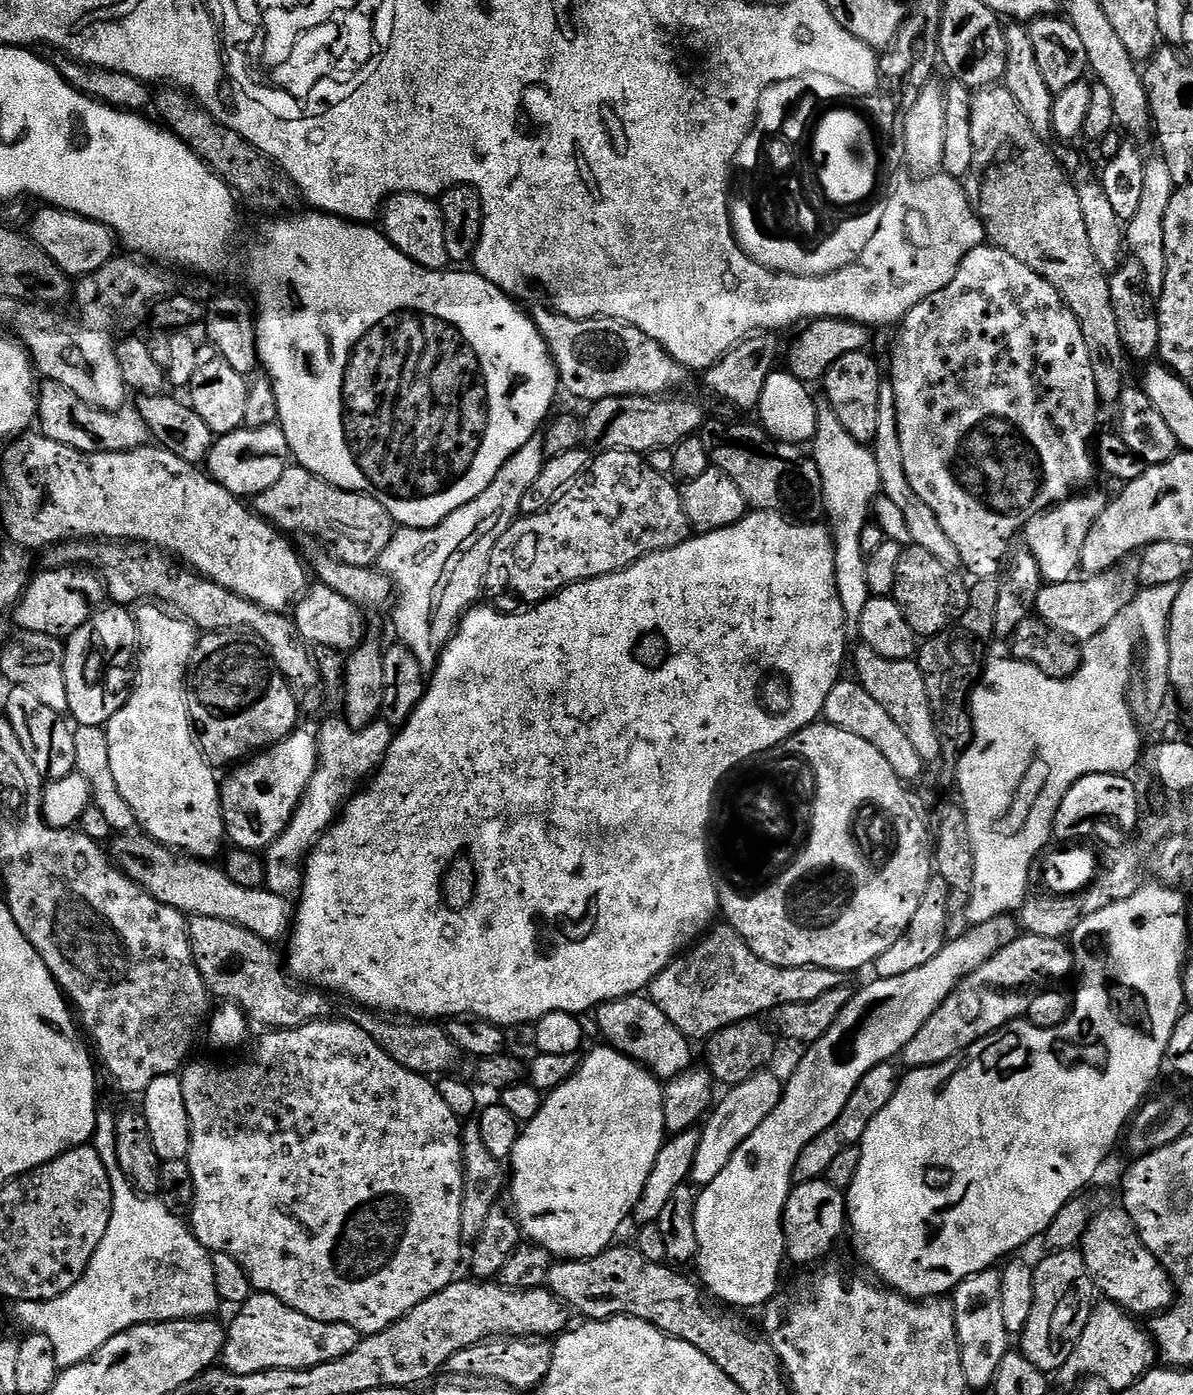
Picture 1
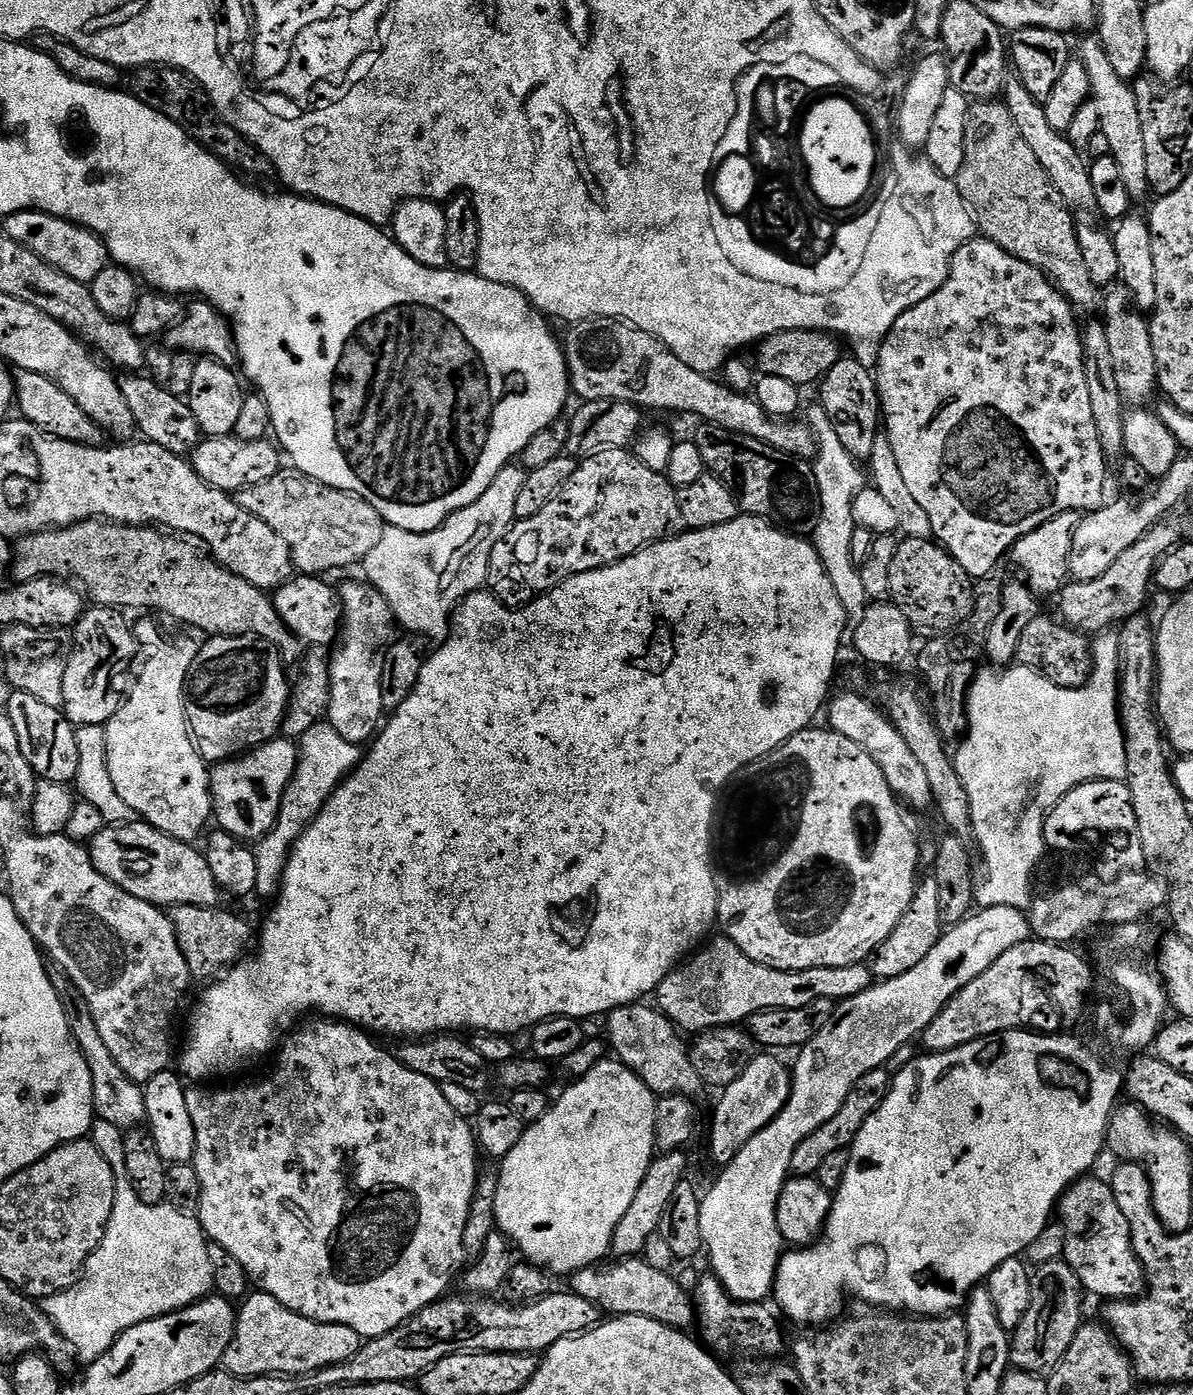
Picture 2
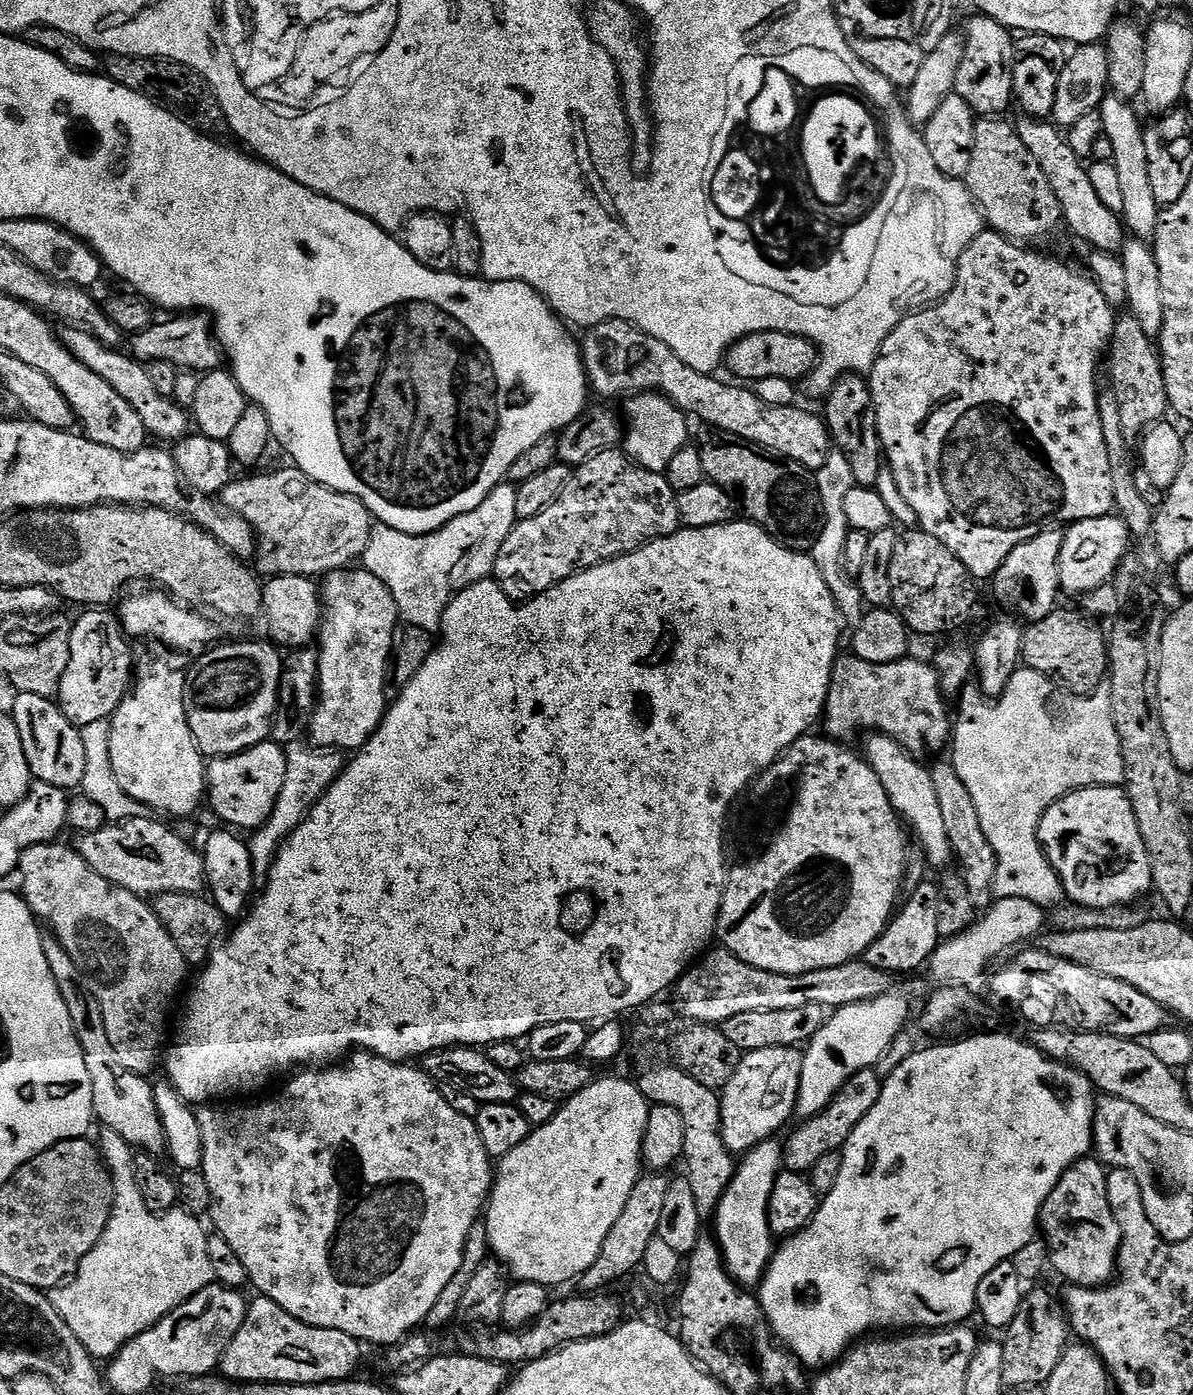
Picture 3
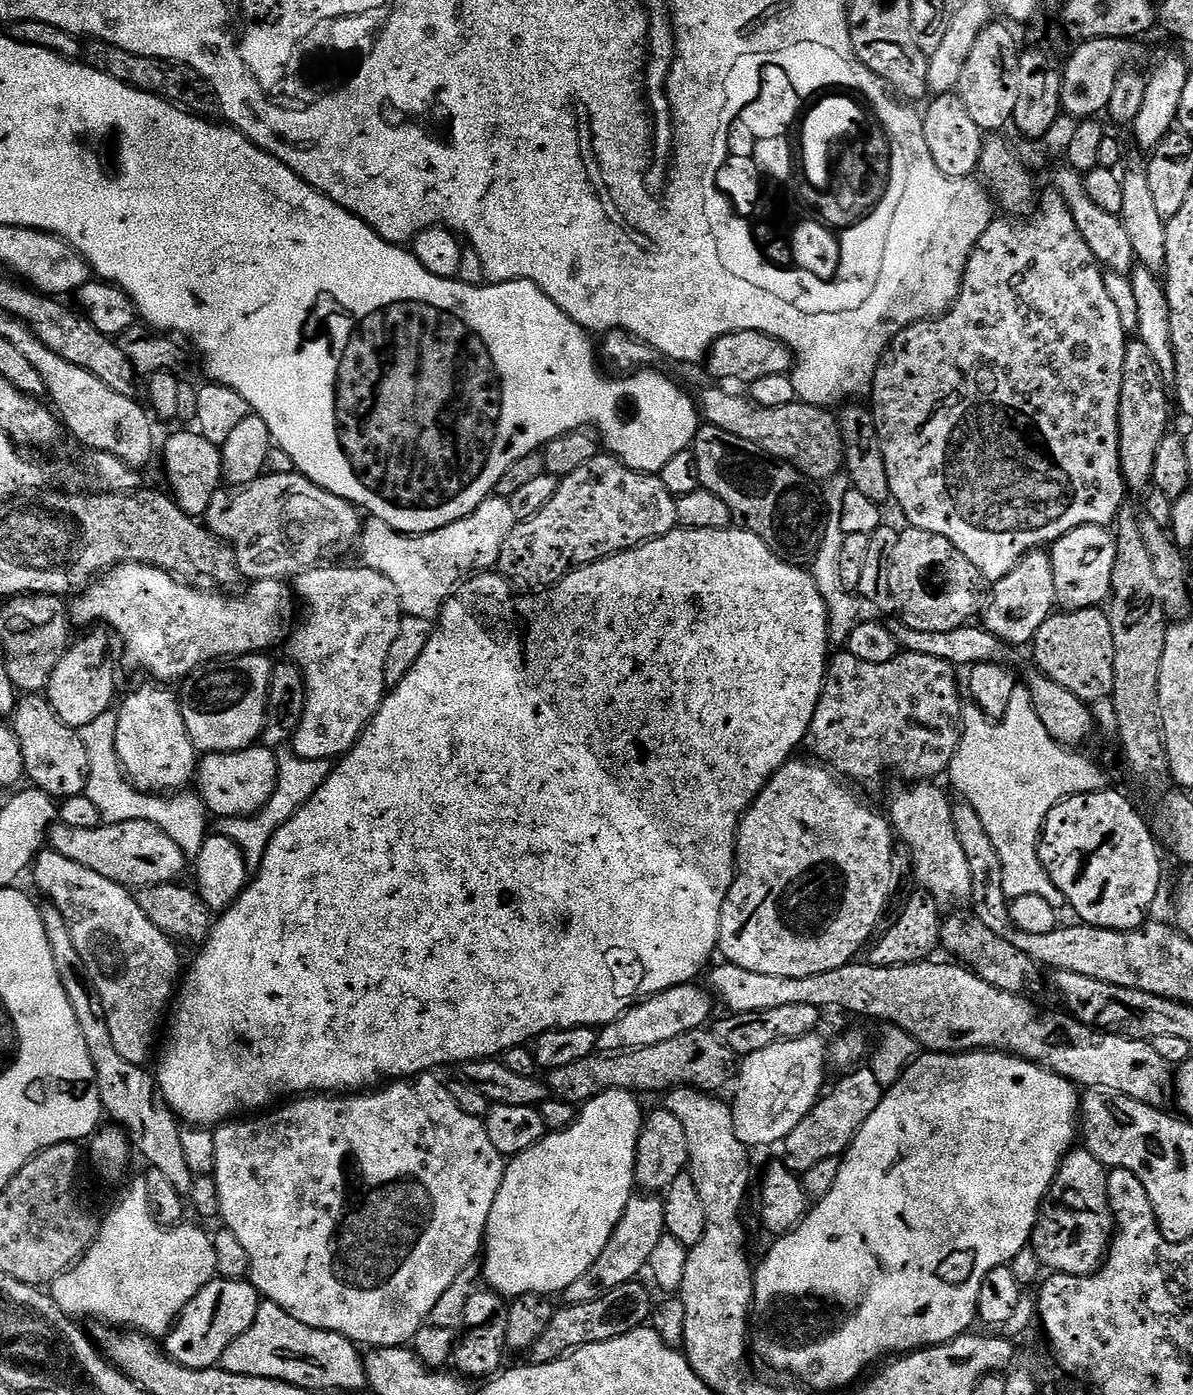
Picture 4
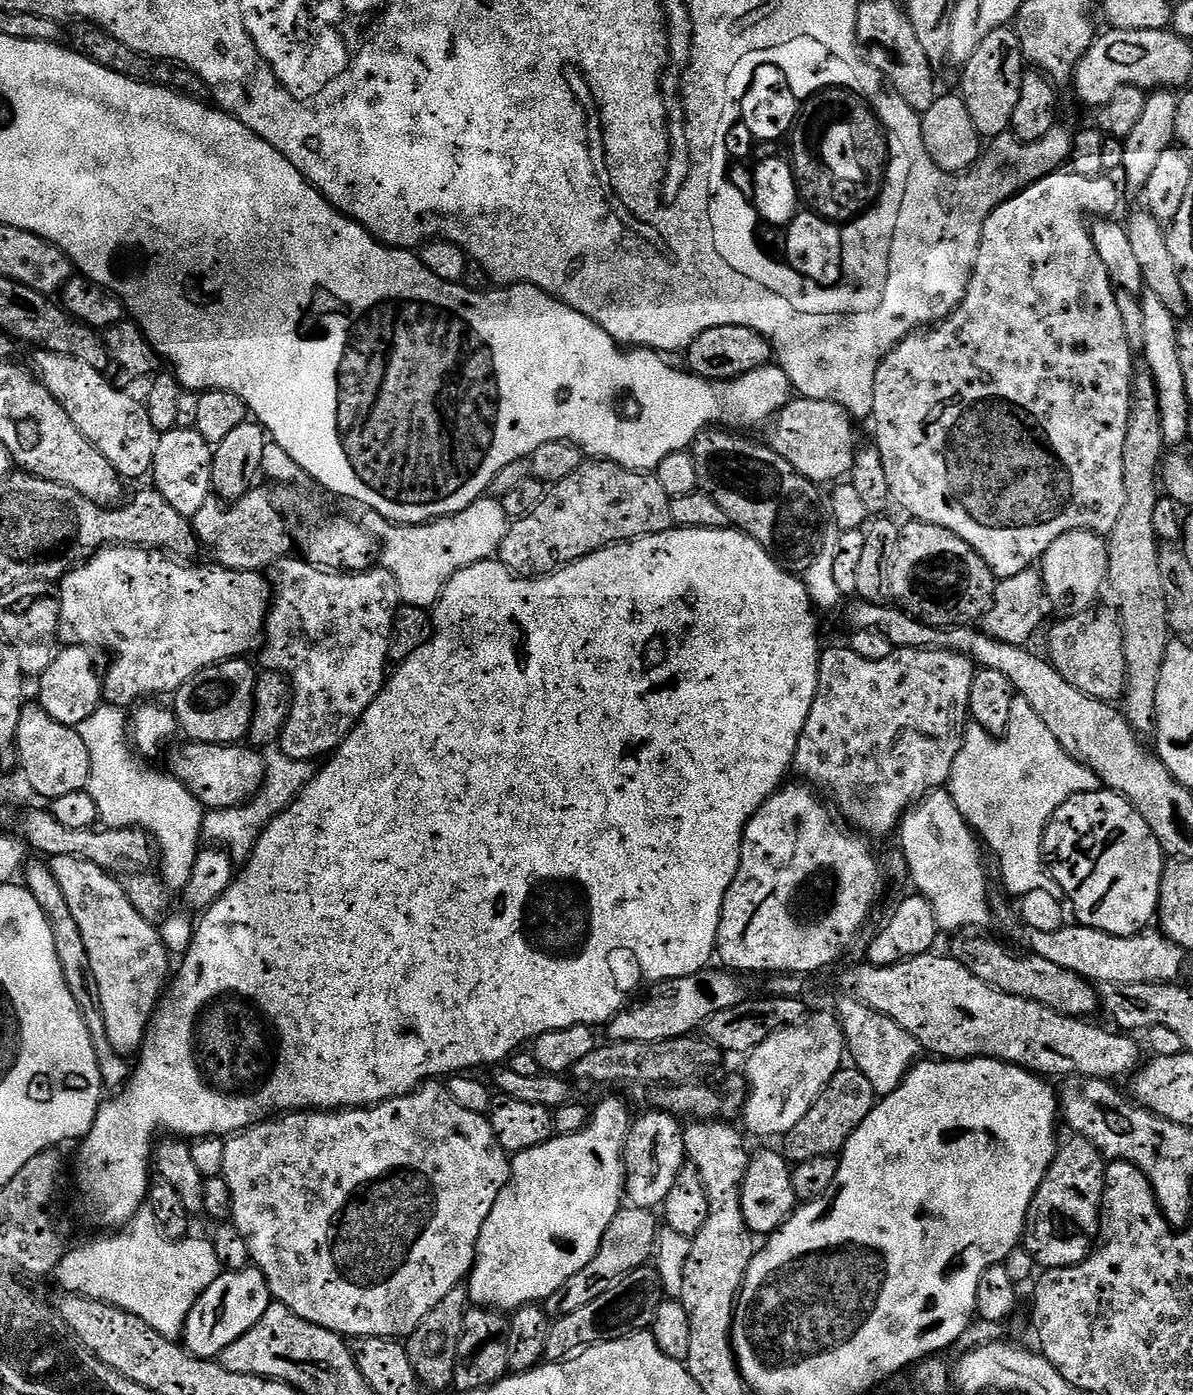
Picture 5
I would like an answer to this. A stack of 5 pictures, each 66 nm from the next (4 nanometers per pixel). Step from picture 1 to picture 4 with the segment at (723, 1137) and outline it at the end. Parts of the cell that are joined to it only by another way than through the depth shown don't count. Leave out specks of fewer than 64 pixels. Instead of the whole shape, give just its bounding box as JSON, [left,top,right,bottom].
[731,1034,830,1150]

